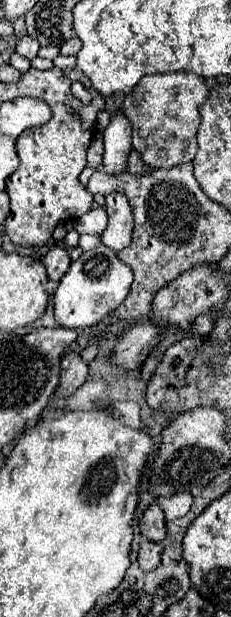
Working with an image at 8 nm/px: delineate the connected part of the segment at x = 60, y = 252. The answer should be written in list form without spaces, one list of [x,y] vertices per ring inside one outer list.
[[[51,248],[43,258],[41,262],[45,264],[47,268],[47,276],[49,280],[61,280],[61,276],[69,270],[69,264],[71,264],[71,258],[69,258],[69,252],[65,248]]]

